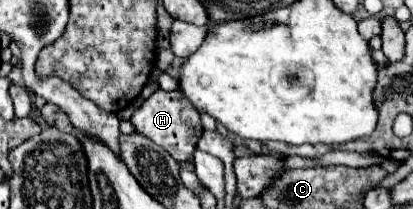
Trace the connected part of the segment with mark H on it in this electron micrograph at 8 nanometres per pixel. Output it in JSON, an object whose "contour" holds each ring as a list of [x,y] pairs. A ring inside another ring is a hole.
{"contour":[[[157,89],[149,99],[145,99],[141,103],[141,107],[135,109],[135,113],[131,115],[131,123],[137,131],[141,131],[141,135],[147,135],[153,143],[161,145],[179,163],[185,163],[185,161],[193,159],[195,145],[197,145],[197,141],[203,133],[199,113],[193,111],[193,107],[189,107],[189,103],[185,103],[185,99],[181,99],[179,91]]]}

